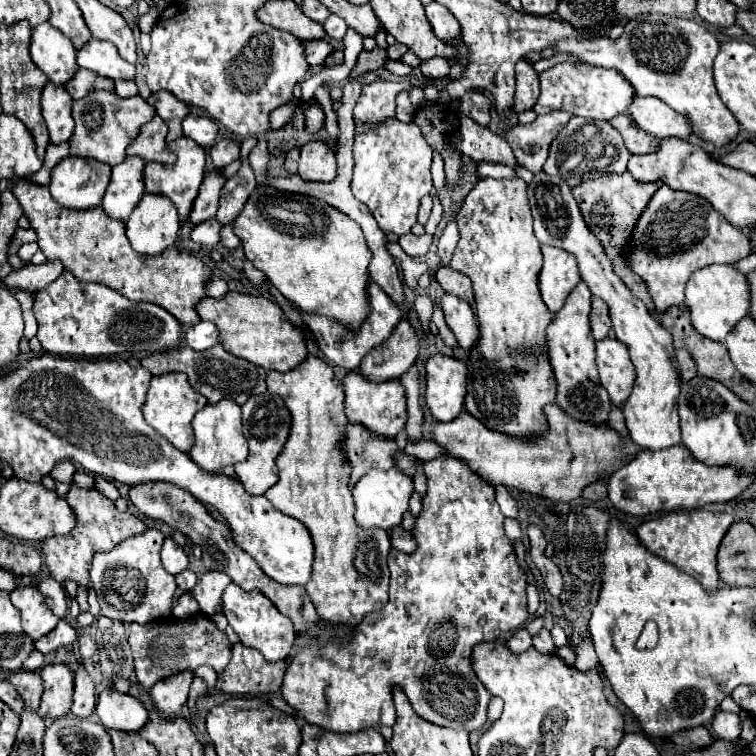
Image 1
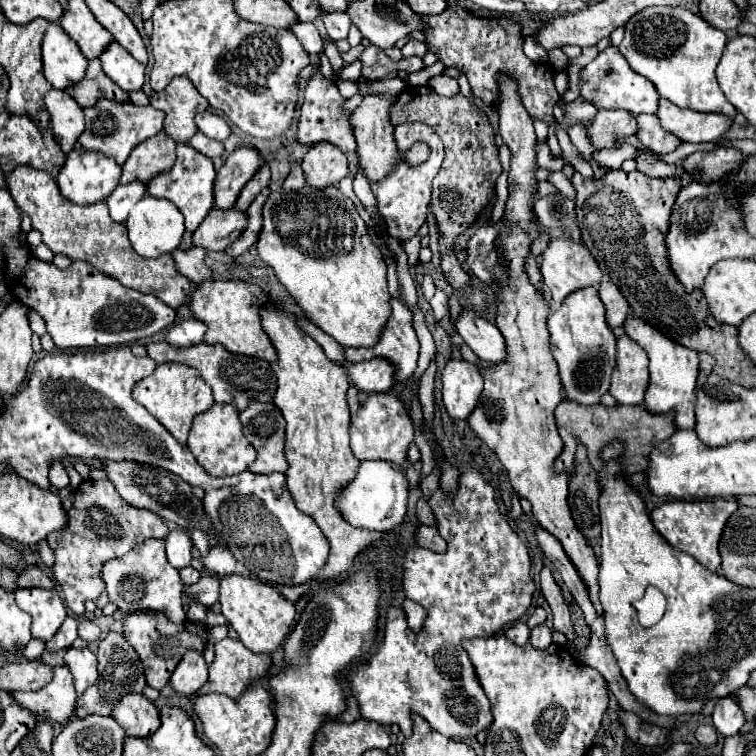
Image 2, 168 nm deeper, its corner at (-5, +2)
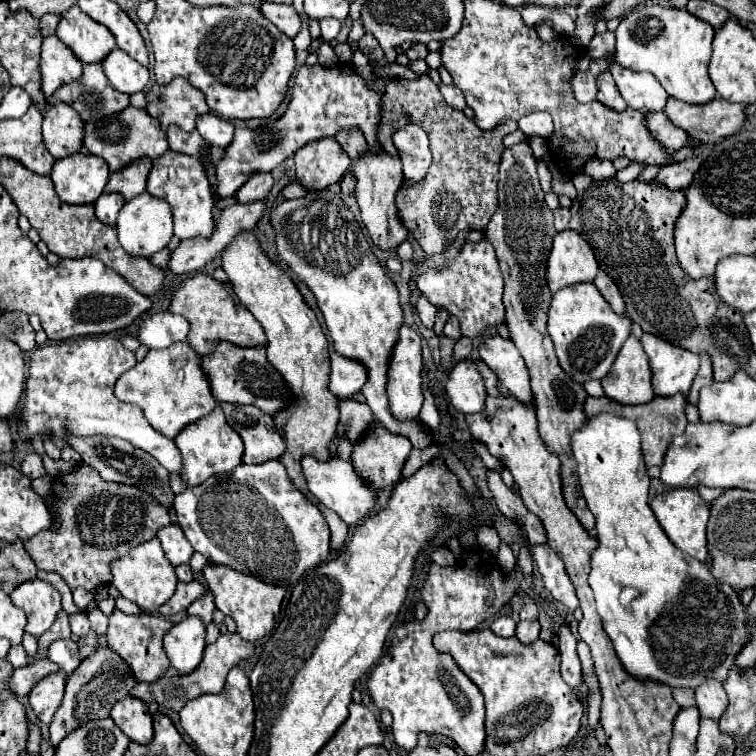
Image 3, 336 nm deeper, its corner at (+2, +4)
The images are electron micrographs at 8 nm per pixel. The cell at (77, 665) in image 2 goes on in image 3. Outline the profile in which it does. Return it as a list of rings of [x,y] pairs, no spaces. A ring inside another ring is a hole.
[[[59,639],[49,645],[47,657],[57,663],[67,675],[71,675],[79,665],[79,647],[71,639]]]

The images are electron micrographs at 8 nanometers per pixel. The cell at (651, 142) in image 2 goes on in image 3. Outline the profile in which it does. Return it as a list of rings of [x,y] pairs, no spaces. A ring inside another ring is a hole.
[[[665,111],[649,113],[647,115],[647,129],[651,129],[653,137],[657,137],[657,141],[663,143],[669,151],[679,151],[681,147],[691,143],[691,137],[683,129],[675,127]]]

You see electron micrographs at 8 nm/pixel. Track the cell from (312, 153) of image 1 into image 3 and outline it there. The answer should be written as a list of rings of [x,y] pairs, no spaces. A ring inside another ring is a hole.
[[[319,139],[297,149],[295,165],[299,183],[311,191],[321,191],[347,173],[351,159],[335,139]]]

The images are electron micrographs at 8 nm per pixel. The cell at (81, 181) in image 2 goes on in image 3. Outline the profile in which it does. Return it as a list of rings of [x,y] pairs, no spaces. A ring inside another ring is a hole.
[[[85,153],[57,159],[51,169],[55,193],[69,205],[93,203],[103,193],[109,175],[111,171],[103,159]]]

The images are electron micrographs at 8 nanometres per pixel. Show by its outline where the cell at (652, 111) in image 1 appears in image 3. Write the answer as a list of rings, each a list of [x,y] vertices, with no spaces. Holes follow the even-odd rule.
[[[669,99],[665,113],[693,139],[715,143],[717,139],[729,137],[743,127],[747,119],[747,105],[729,103],[723,99],[715,99],[705,105],[691,105],[685,101]]]

